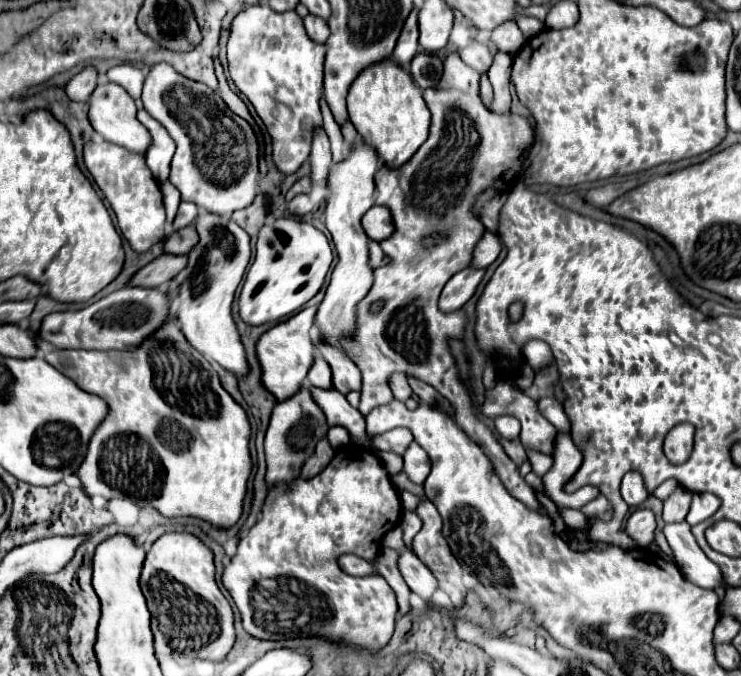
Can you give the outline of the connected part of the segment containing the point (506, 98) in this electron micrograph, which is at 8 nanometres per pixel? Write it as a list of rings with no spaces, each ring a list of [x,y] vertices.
[[[498,52],[488,71],[488,77],[493,85],[494,91],[493,103],[489,109],[497,114],[508,114],[510,112],[511,95],[509,88],[511,85],[510,75],[512,60],[510,55]]]

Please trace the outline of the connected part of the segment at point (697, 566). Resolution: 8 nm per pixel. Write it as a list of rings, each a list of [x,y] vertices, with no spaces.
[[[687,522],[679,524],[667,524],[665,526],[665,538],[675,554],[675,564],[685,574],[687,580],[701,588],[721,588],[725,582],[721,568],[711,562],[705,552],[699,548],[695,536],[691,534],[691,526]]]

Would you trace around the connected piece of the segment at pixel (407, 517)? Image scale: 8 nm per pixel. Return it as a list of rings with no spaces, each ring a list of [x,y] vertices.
[[[403,510],[402,513],[399,526],[403,530],[403,540],[405,540],[405,546],[407,546],[407,548],[411,548],[411,540],[413,540],[413,536],[421,530],[422,520],[415,511]]]

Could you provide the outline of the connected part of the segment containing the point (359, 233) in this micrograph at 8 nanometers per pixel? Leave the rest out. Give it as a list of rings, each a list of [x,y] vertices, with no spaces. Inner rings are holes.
[[[359,144],[349,152],[349,156],[333,164],[329,176],[331,196],[325,210],[325,226],[333,236],[333,244],[339,254],[339,262],[331,274],[327,294],[317,310],[319,338],[331,346],[341,348],[341,338],[351,336],[357,328],[357,304],[367,296],[373,286],[373,268],[369,266],[369,236],[361,226],[363,214],[375,204],[375,184],[373,176],[377,170],[379,158],[371,146]]]

